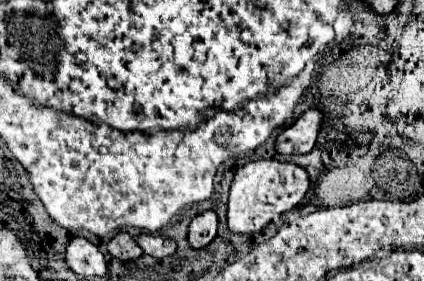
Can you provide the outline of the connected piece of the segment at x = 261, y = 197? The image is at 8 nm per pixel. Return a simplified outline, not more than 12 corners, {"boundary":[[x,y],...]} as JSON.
{"boundary":[[254,160],[236,170],[228,228],[262,232],[300,204],[308,172]]}

